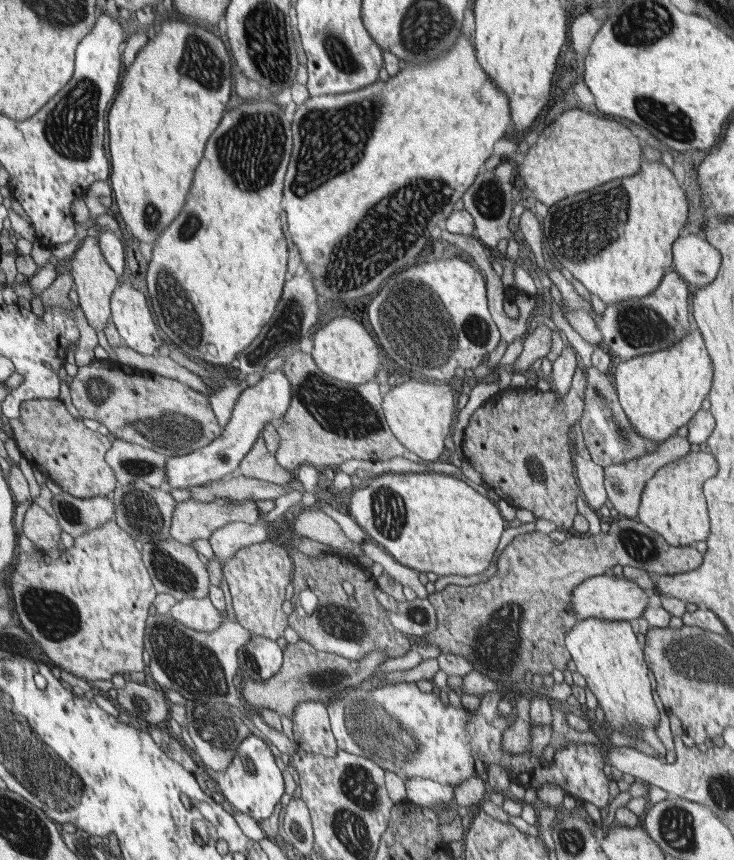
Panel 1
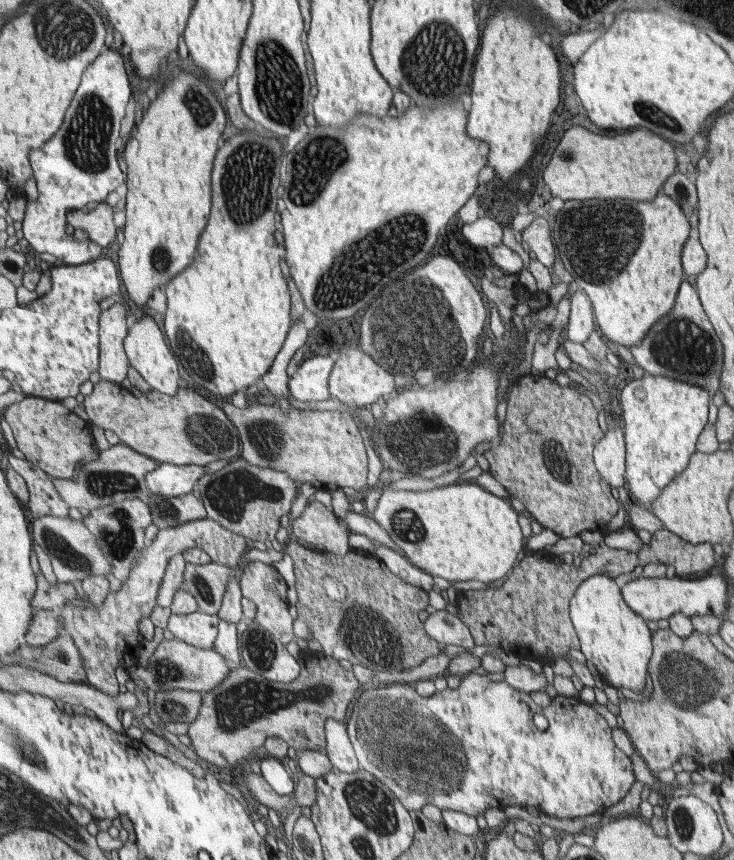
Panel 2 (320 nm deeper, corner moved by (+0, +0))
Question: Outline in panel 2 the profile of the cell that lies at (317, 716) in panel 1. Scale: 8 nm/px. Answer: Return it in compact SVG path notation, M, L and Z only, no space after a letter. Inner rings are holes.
M333 719L326 720L325 732L327 734L325 750L328 758L333 762L333 766L342 772L359 770L359 760L346 724Z

